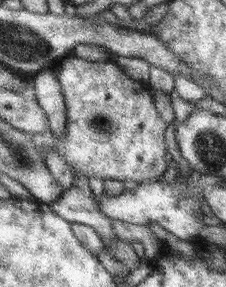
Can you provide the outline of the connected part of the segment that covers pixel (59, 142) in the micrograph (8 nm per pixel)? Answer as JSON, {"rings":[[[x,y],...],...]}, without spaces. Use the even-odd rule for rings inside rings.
{"rings":[[[71,55],[59,64],[59,78],[65,89],[68,103],[69,124],[65,137],[49,134],[35,134],[35,140],[43,153],[45,162],[52,150],[58,150],[61,156],[79,172],[88,177],[102,180],[117,179],[120,181],[151,182],[159,180],[168,167],[168,146],[164,138],[167,123],[154,107],[154,98],[150,96],[147,83],[130,77],[119,62],[88,61],[82,57]]]}

